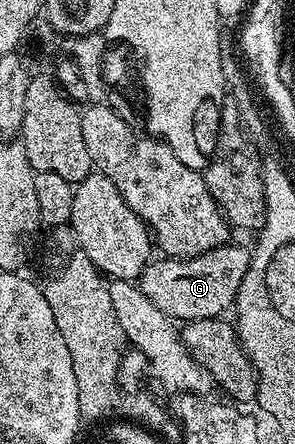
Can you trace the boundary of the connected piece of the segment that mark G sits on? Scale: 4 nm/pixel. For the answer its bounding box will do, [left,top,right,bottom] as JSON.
[137,243,251,323]

